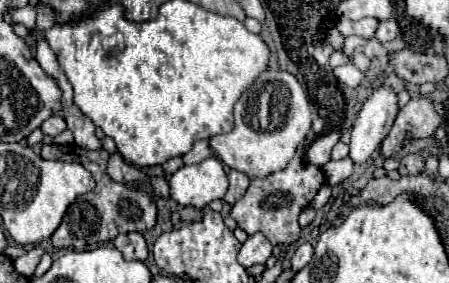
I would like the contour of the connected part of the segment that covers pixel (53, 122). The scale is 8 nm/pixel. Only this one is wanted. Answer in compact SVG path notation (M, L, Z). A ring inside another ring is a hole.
M50 116L50 118L40 126L40 130L42 130L44 134L48 134L48 136L58 136L64 128L66 128L66 122L64 122L62 116Z

